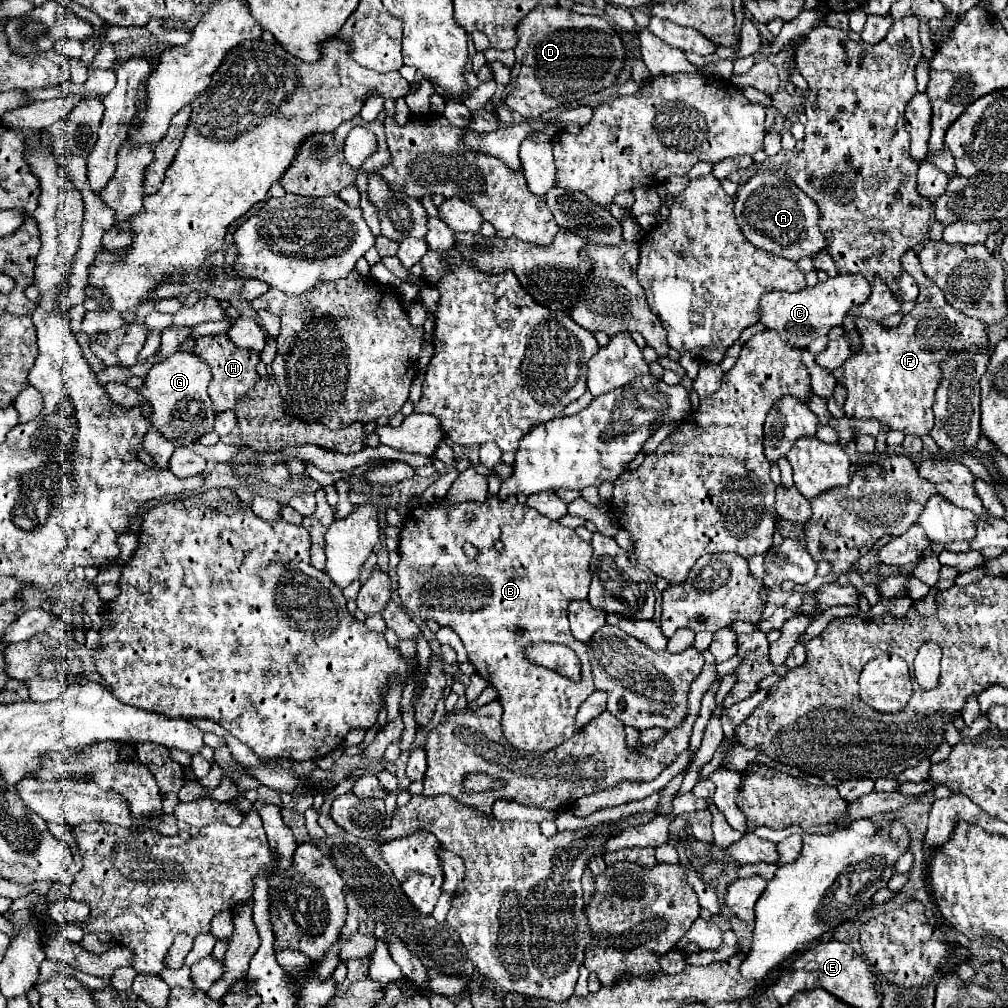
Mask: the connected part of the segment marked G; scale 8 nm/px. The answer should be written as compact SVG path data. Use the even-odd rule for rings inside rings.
M189 348L189 350L177 350L161 364L155 364L145 376L145 382L139 392L117 382L109 382L103 387L107 390L109 398L123 408L133 408L141 400L147 400L153 406L153 416L151 416L153 428L175 446L189 446L191 442L199 440L203 434L211 432L215 424L213 402L209 402L207 396L209 382L211 382L209 366L205 366L205 362L197 358L195 350Z

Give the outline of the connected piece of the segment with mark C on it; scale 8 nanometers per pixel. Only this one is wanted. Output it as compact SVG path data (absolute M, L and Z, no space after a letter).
M841 274L835 278L829 278L827 282L817 282L813 288L805 288L801 292L767 292L761 296L759 302L759 320L765 324L767 330L779 330L783 340L793 342L797 348L807 348L815 338L825 336L833 326L843 324L845 314L849 312L849 308L855 304L863 304L871 294L871 286L869 282L859 276L859 274Z

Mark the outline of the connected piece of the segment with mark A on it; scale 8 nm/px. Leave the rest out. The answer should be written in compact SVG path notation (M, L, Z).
M755 174L743 186L739 186L735 198L735 218L745 238L775 256L799 260L803 256L815 256L825 248L825 238L819 230L819 208L801 192L791 180L777 178L773 174Z

